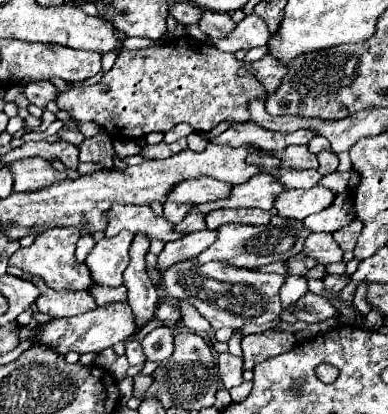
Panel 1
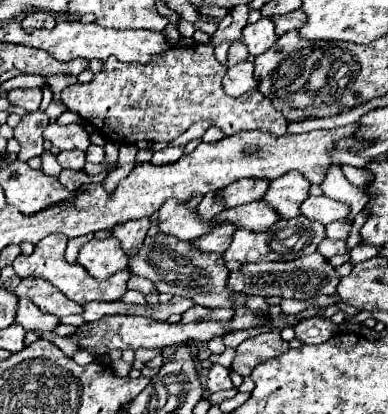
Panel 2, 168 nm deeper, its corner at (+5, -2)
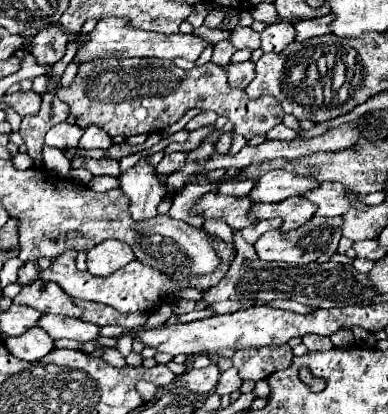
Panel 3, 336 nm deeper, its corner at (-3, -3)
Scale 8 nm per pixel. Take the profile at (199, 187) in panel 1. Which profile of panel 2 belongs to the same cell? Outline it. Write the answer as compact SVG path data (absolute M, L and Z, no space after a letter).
M240 179L232 185L228 185L222 195L226 207L236 207L236 205L246 205L252 201L258 201L264 197L270 181L268 179Z

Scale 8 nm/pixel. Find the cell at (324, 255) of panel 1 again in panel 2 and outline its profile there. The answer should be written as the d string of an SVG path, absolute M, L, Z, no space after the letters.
M324 239L324 243L320 243L318 253L322 253L326 259L330 259L332 255L344 255L350 253L346 247L346 241L332 241L332 239Z

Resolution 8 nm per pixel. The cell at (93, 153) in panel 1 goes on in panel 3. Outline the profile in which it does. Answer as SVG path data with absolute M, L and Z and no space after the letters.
M60 122L56 126L52 126L46 134L46 144L60 148L60 150L68 150L68 148L76 148L78 150L78 142L82 138L84 130L76 124L68 124L68 122Z

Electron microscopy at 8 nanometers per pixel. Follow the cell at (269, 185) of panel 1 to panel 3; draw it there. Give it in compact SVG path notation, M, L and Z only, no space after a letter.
M320 182L314 192L306 192L302 198L316 204L316 216L342 216L352 204L356 208L364 208L364 204L346 198L346 188L342 188L342 184L332 182Z

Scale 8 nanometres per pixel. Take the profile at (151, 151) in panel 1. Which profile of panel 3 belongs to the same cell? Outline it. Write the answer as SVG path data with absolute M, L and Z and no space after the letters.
M174 152L174 154L166 154L162 158L162 162L156 166L156 172L160 174L172 174L176 170L180 170L184 166L184 160L186 160L186 152Z

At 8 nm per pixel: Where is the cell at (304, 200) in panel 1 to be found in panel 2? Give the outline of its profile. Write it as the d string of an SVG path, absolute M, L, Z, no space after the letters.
M326 195L320 197L308 197L302 205L300 205L300 213L306 215L312 221L320 221L324 225L334 223L334 221L348 221L350 215L350 207L346 203L340 203L336 199L330 199Z

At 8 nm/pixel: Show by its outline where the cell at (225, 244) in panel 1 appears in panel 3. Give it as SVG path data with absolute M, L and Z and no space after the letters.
M314 216L314 220L310 220L308 224L302 224L296 230L290 232L280 232L280 230L268 230L266 234L262 234L254 248L260 260L274 260L274 262L288 262L288 264L308 264L308 262L316 262L322 254L334 254L338 248L338 240L342 238L342 228L340 228L342 220L340 218L320 218Z

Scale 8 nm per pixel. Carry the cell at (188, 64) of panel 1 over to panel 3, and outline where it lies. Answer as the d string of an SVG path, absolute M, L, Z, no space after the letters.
M148 58L148 60L92 60L80 64L74 82L68 88L58 90L58 98L70 106L70 114L76 116L76 124L86 128L94 124L114 136L134 136L162 132L176 124L188 110L214 110L218 116L226 114L234 124L234 132L246 140L266 134L274 126L282 124L284 110L272 96L252 100L244 90L230 88L226 82L226 66L206 62L192 70L180 70L172 60Z

